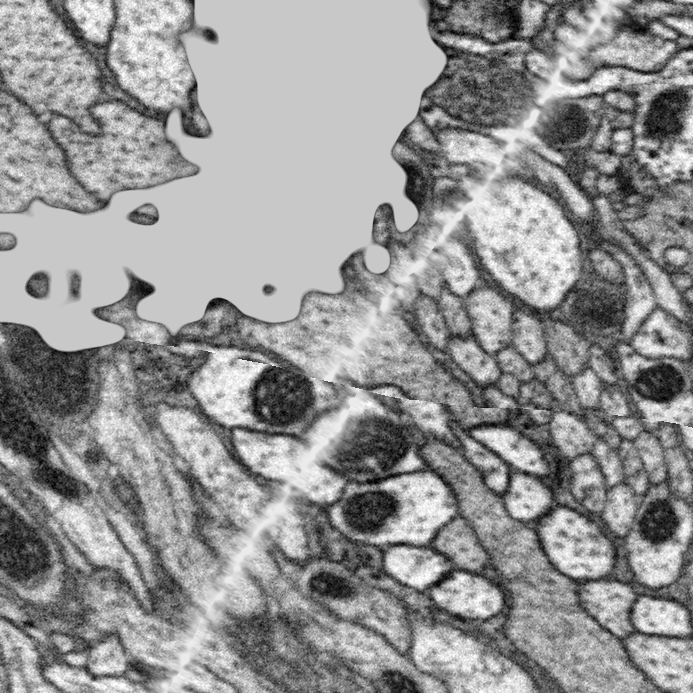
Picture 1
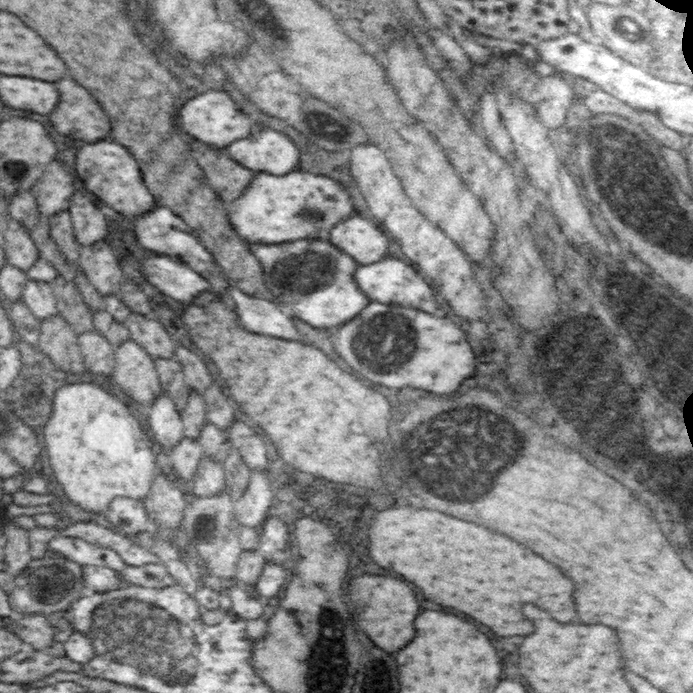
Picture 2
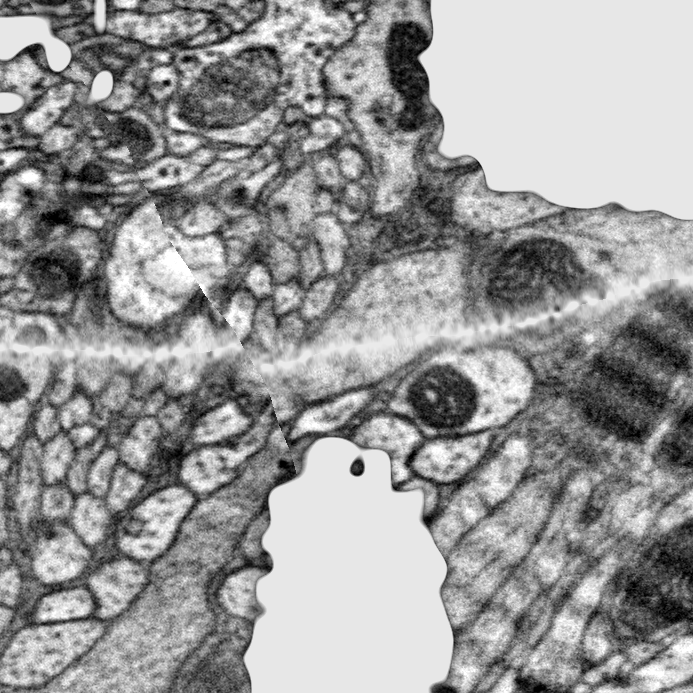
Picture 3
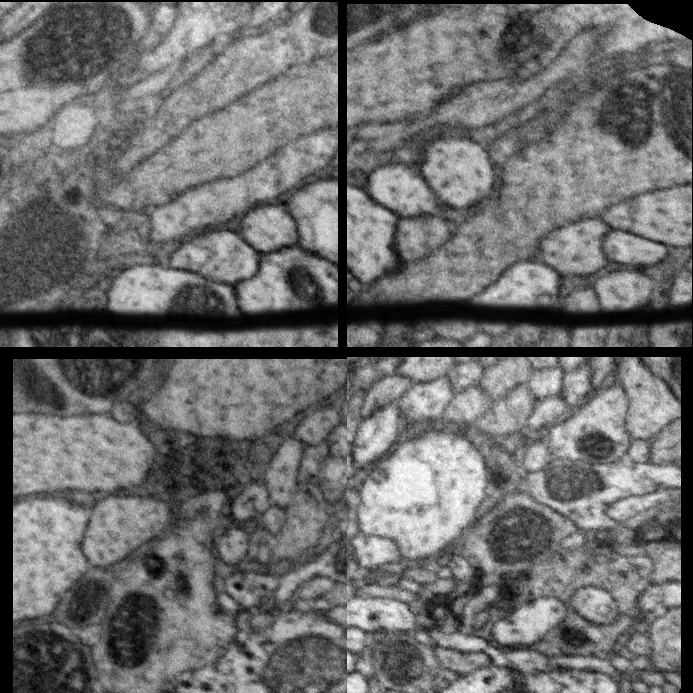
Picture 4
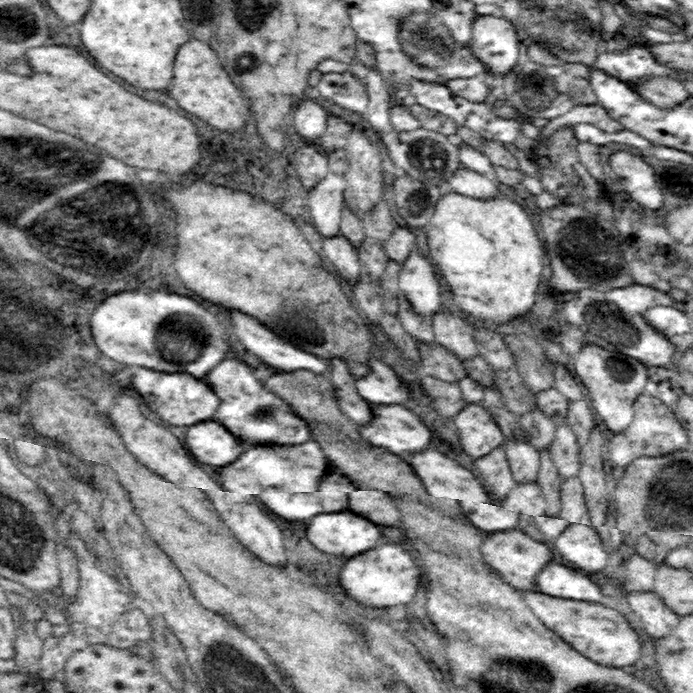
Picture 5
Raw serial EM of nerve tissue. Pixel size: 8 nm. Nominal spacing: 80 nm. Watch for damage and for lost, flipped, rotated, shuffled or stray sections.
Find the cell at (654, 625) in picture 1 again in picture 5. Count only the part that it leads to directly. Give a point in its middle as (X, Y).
(557, 581)

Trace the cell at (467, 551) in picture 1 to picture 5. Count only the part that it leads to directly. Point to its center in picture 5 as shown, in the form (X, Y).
(367, 498)

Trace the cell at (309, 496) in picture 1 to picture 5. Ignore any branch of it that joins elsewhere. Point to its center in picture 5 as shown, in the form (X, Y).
(209, 443)

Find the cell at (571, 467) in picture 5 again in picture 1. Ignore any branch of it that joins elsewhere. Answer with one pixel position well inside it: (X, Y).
(654, 462)

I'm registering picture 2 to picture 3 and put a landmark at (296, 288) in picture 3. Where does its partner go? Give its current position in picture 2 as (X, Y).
(224, 445)

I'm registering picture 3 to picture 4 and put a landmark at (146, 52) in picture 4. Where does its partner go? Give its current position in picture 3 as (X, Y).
(598, 606)

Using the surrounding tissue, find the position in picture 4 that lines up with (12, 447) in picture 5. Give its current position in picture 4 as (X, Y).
(54, 122)

